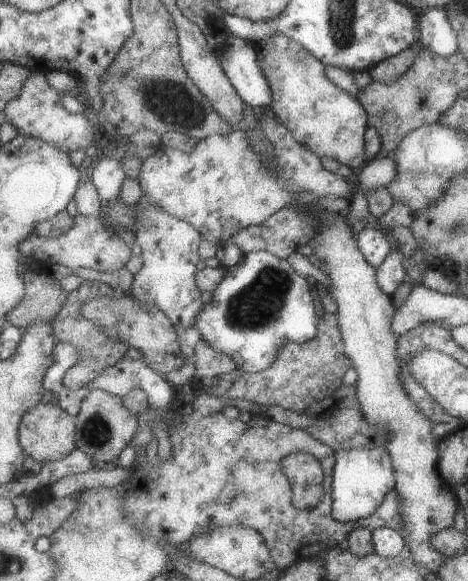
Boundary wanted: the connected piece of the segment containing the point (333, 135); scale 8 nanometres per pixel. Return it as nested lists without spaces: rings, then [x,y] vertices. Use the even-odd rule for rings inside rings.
[[[275,33],[273,37],[267,37],[257,43],[251,42],[251,45],[258,50],[259,63],[265,70],[273,92],[273,101],[268,112],[278,117],[283,125],[294,133],[299,143],[304,143],[320,158],[330,157],[348,166],[354,173],[359,171],[368,161],[366,135],[369,127],[369,115],[359,98],[339,85],[335,85],[335,82],[327,77],[327,66],[319,61],[319,58],[315,57],[305,45],[287,37],[286,34]]]

